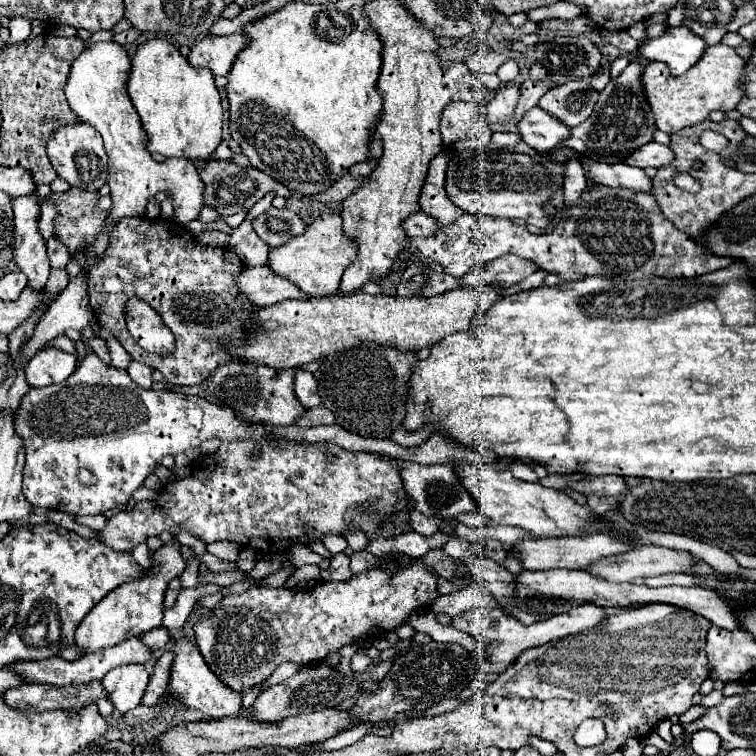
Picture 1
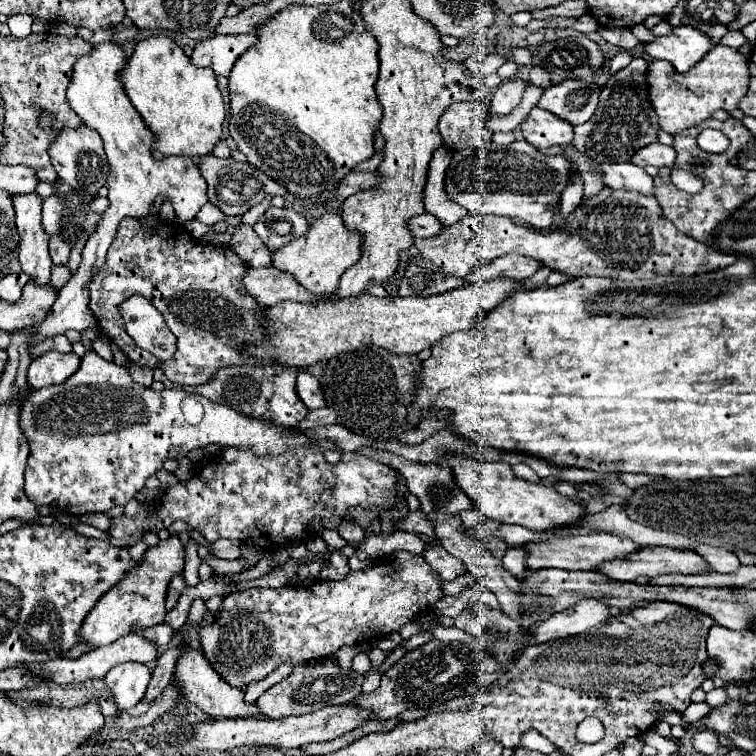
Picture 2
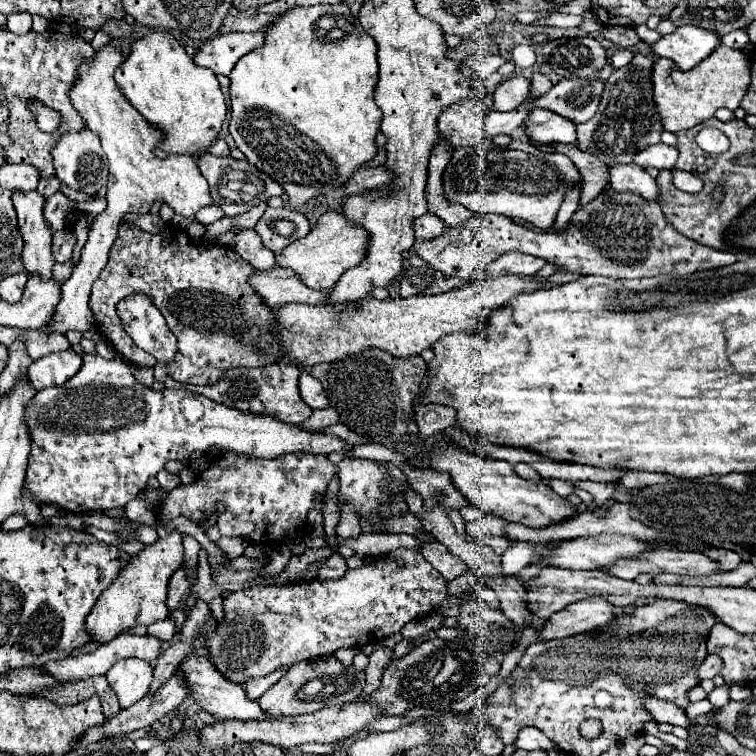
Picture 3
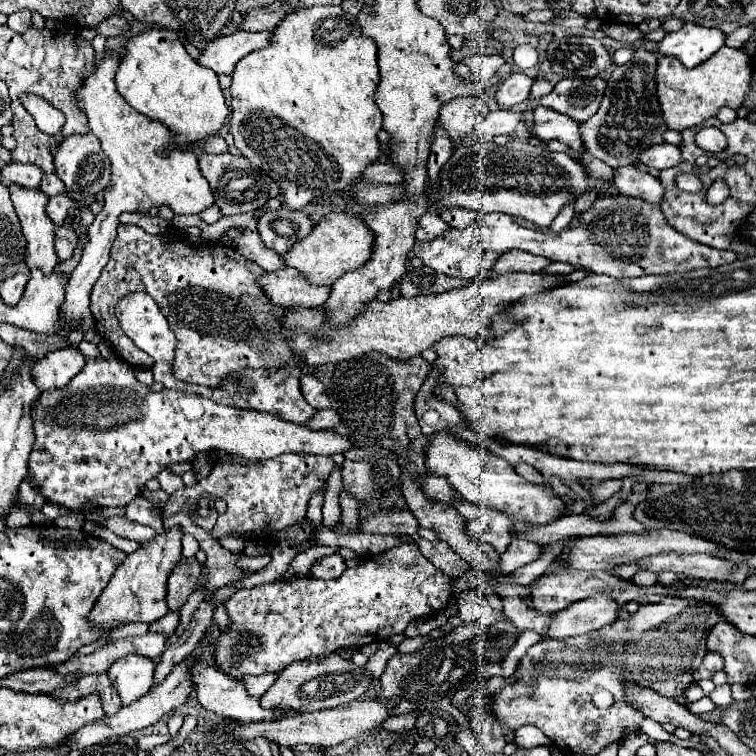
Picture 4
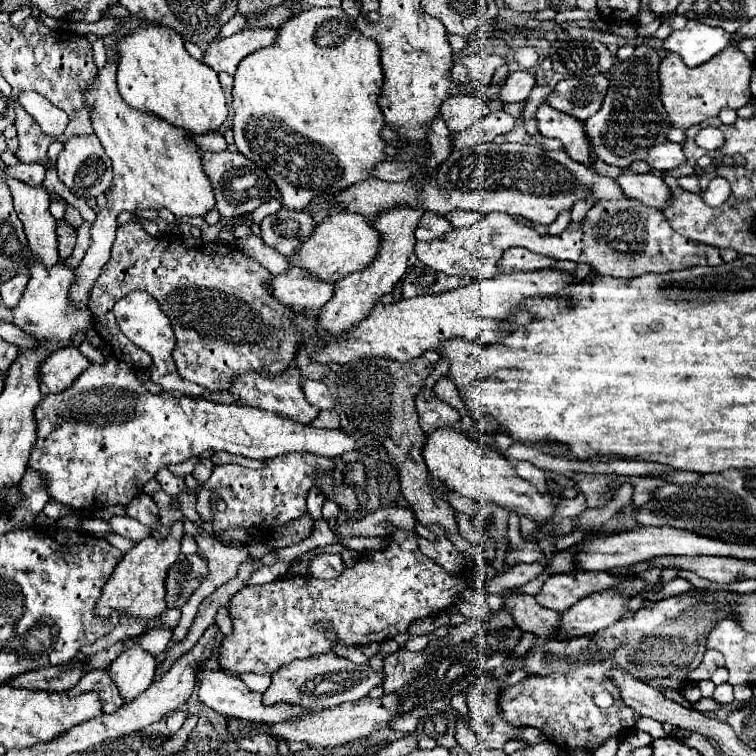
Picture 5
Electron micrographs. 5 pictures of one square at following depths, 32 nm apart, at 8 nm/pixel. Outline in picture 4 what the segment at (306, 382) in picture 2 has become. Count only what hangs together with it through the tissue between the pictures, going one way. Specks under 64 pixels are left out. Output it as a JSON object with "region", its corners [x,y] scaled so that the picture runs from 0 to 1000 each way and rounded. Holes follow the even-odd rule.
{"region":[[[399,497],[397,500],[397,513],[399,513],[399,521],[402,521],[405,532],[410,537],[415,537],[418,542],[437,540],[437,524],[434,524],[434,519],[431,519],[431,513],[423,503],[418,503],[415,497]]]}

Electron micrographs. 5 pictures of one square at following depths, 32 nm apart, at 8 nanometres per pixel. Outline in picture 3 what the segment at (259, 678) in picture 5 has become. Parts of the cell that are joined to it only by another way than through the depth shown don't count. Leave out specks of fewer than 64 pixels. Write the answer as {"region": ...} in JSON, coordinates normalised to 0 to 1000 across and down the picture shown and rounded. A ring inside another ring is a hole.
{"region":[[[370,884],[370,886],[360,889],[360,892],[347,894],[347,897],[333,897],[333,899],[328,899],[328,902],[323,905],[328,923],[344,923],[360,905],[365,905],[365,902],[378,892],[378,886],[381,886],[381,884]]]}

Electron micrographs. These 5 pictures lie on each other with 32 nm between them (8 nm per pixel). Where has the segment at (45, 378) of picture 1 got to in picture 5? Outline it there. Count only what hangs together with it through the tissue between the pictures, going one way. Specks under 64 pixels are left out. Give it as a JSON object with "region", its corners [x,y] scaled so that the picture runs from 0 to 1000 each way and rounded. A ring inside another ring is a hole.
{"region":[[[98,458],[79,460],[71,466],[53,487],[53,508],[58,508],[58,521],[77,521],[90,516],[98,503],[119,484],[119,476]]]}

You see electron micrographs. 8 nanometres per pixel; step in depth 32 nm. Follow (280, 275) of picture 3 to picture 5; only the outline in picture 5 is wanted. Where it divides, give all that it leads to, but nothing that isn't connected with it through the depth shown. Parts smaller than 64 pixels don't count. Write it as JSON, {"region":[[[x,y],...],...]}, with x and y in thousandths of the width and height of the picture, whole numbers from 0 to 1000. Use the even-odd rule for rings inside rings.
{"region":[[[389,352],[376,365],[360,365],[360,389],[392,410],[423,410],[442,392],[442,376]]]}

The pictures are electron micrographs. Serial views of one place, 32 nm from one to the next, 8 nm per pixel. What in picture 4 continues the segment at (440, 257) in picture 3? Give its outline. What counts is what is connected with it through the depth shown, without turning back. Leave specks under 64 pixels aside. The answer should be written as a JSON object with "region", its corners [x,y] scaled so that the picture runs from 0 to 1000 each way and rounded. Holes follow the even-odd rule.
{"region":[[[823,257],[815,265],[786,265],[786,270],[767,286],[759,288],[751,302],[746,302],[741,310],[730,307],[717,307],[712,302],[690,302],[685,294],[680,294],[677,286],[651,280],[635,286],[635,291],[624,294],[616,302],[595,302],[587,312],[569,317],[569,320],[550,320],[550,339],[577,360],[587,360],[593,365],[603,368],[616,368],[627,370],[630,365],[646,368],[646,360],[651,360],[651,349],[664,339],[664,333],[688,328],[704,336],[714,336],[720,341],[728,341],[733,347],[754,347],[762,354],[775,354],[783,362],[802,362],[810,368],[844,368],[852,362],[892,362],[892,360],[907,360],[918,354],[947,354],[955,349],[966,349],[974,344],[974,333],[968,331],[950,331],[950,328],[937,328],[931,323],[921,323],[910,317],[907,312],[899,312],[881,291],[873,275],[862,270],[852,270],[849,265],[841,262],[825,262]]]}

